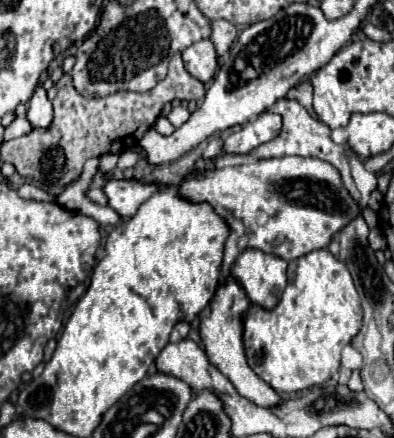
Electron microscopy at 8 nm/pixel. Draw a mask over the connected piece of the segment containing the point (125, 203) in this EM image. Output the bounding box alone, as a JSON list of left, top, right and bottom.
[104,178,160,218]

